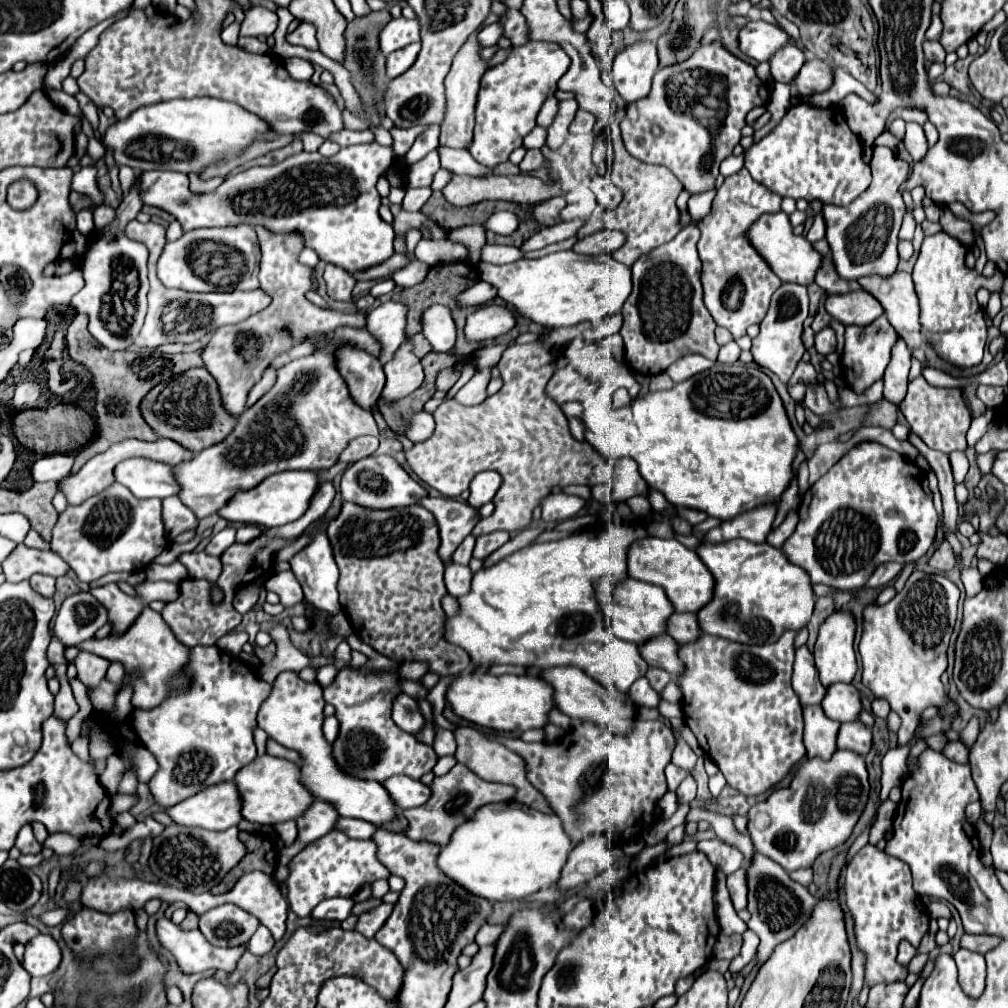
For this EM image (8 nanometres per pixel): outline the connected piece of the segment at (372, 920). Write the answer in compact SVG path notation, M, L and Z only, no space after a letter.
M381 903L379 907L375 907L375 909L359 915L359 921L355 925L355 931L359 931L361 935L365 935L365 937L371 939L383 927L383 923L387 921L387 917L391 915L391 909L393 909L393 905Z

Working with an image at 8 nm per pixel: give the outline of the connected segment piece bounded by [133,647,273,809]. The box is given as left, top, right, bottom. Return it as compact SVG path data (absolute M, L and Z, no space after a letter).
M193 647L189 673L191 687L187 691L173 693L161 707L133 711L137 737L159 761L159 771L149 781L149 787L155 801L165 809L197 795L205 787L231 781L241 767L257 757L253 739L257 713L273 687L249 663L217 647Z

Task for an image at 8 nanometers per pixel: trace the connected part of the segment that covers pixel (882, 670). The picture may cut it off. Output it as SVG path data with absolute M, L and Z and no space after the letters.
M913 573L903 591L889 603L869 603L863 609L863 635L859 641L859 655L863 663L863 685L877 697L889 701L891 709L903 719L899 733L899 747L907 745L921 721L921 713L937 705L949 713L955 705L947 699L941 675L947 669L947 647L957 617L959 589L945 575Z

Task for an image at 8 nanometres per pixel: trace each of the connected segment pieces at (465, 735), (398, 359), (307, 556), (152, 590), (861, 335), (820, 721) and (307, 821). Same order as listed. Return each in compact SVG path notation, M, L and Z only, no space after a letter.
M459 727L455 731L455 739L457 739L457 761L467 765L473 773L477 773L481 779L485 781L499 781L499 783L509 783L509 785L515 785L517 787L517 797L515 801L517 803L523 803L527 807L533 807L537 811L545 811L545 813L551 813L551 805L547 803L547 799L543 797L543 793L539 789L535 789L531 785L531 781L527 779L527 765L525 765L525 759L513 751L509 751L507 747L495 743L495 741L489 741L483 737L481 731L477 731L475 727Z
M405 335L405 341L395 351L393 359L385 363L385 375L387 385L383 389L383 397L387 401L401 399L409 393L413 393L423 383L423 367L419 359L413 355L413 341L409 335Z
M317 533L305 551L297 553L291 561L291 571L299 579L305 601L319 611L337 611L339 607L339 569L333 559L333 549L325 533Z
M115 583L97 589L97 601L107 609L111 635L123 635L141 615L141 611L155 599L177 599L179 585L175 583L139 583L135 595L125 595Z
M881 315L881 319L875 319L871 325L865 325L865 327L857 327L857 325L845 327L845 349L841 355L841 367L847 377L847 383L857 393L871 387L875 381L883 379L883 371L887 369L887 365L891 361L891 349L897 343L897 339L899 339L899 335L893 329L893 325L887 321L885 315Z
M803 707L803 719L807 757L831 759L837 751L837 731L841 725L829 719L821 707Z
M317 801L301 819L297 819L297 839L291 847L283 849L279 853L279 863L285 867L299 851L303 851L309 843L321 839L323 835L331 833L337 829L337 821L339 821L339 813L333 807L333 803L327 801Z

